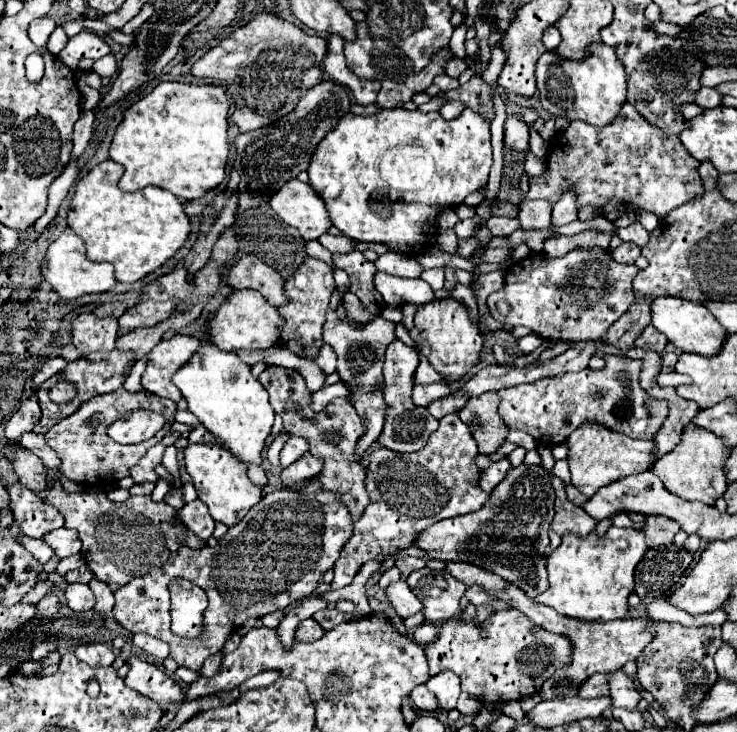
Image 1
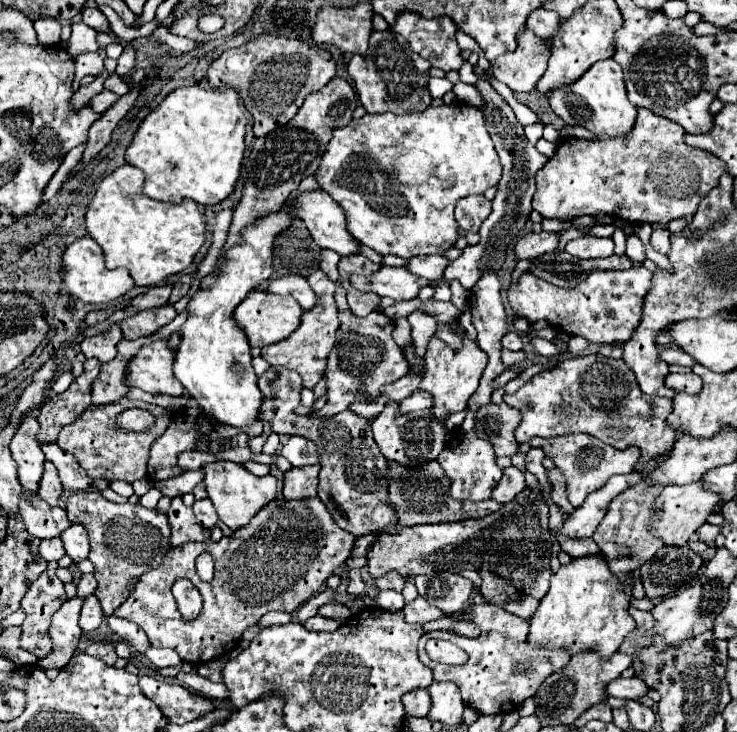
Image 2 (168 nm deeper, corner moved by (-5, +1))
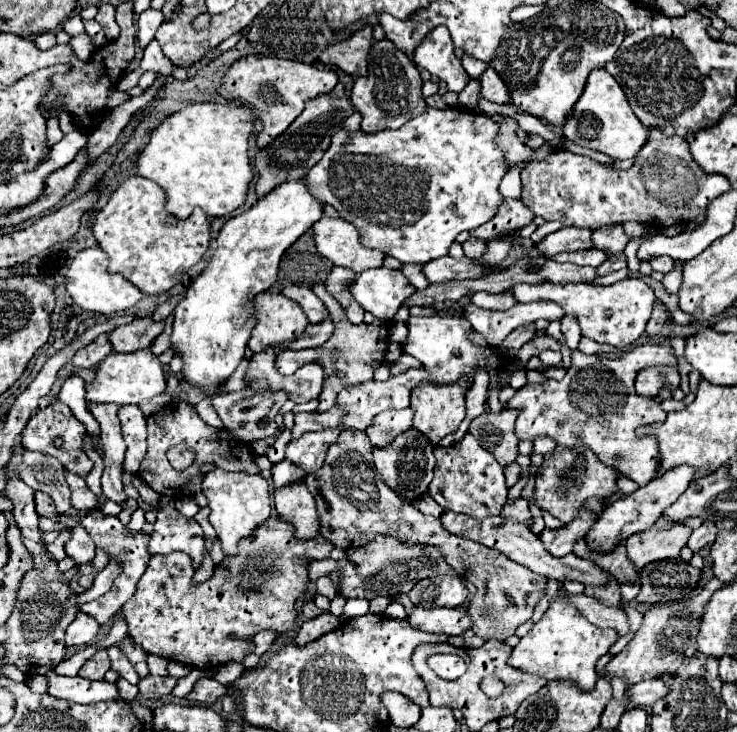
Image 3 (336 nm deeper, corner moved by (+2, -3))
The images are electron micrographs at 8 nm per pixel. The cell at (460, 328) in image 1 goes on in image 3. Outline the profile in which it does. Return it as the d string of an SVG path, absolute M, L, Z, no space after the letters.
M459 378L453 384L437 384L437 382L421 382L421 386L413 388L411 408L415 410L413 426L423 432L433 444L439 444L443 436L457 430L457 426L465 418L465 392L469 386L469 378Z

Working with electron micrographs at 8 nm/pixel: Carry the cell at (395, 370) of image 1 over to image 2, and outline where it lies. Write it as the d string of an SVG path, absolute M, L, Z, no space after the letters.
M396 402L386 404L386 410L372 422L372 434L386 460L402 466L410 466L410 468L436 460L440 450L444 450L446 438L448 438L448 430L444 428L444 424L432 418L430 410L396 416Z

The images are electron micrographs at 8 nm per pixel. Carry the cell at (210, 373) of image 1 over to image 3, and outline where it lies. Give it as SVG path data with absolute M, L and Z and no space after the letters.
M291 180L257 200L247 212L227 220L221 228L209 266L175 306L171 334L173 354L183 360L183 380L199 390L205 400L221 394L221 386L243 360L255 324L253 298L275 284L283 252L321 216L321 202L307 192L305 182Z

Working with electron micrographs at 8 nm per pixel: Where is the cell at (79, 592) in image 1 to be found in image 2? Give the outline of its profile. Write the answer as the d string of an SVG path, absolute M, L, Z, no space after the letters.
M88 596L86 602L84 602L84 606L82 606L82 614L80 614L80 624L78 626L82 628L82 632L90 634L90 632L98 630L98 626L102 624L102 620L104 620L104 614L100 610L98 598L96 596Z

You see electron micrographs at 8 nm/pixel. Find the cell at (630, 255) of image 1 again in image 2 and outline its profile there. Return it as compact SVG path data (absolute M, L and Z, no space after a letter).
M552 252L532 260L526 272L532 272L546 282L562 288L570 288L582 282L594 270L624 270L630 268L632 260L628 256L608 256L608 258L594 258L594 260L580 260L570 256L568 252Z

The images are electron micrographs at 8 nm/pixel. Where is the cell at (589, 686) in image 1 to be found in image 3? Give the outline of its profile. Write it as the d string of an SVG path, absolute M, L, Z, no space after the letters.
M659 678L637 682L637 686L629 688L629 704L637 706L637 708L653 706L667 692L669 692L669 686L663 680L659 680Z

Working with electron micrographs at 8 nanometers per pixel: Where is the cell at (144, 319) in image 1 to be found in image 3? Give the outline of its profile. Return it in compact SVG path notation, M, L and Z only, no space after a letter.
M137 318L131 324L117 326L109 334L109 342L115 352L135 352L139 348L149 348L151 342L163 332L163 322L151 318Z

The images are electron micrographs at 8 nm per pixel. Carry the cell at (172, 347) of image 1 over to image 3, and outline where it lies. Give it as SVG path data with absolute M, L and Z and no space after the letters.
M137 350L129 354L111 352L97 368L97 376L91 386L87 386L85 400L87 402L113 402L113 404L139 404L141 400L149 400L153 396L163 394L167 388L167 378L159 358L149 350Z

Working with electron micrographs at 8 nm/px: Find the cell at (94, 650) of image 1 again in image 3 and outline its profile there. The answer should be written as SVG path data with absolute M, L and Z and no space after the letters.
M97 650L95 656L91 656L79 670L81 678L89 678L89 680L103 680L105 672L109 670L109 656L107 650Z

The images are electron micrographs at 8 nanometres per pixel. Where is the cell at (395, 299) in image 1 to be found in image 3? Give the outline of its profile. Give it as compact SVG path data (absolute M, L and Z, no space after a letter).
M381 266L357 274L349 284L349 292L363 310L371 312L379 320L391 322L399 306L415 294L415 288L399 270Z

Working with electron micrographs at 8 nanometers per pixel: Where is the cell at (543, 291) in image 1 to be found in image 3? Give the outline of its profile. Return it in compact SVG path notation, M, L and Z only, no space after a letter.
M625 278L621 282L615 282L611 286L595 286L595 284L517 284L513 290L513 296L517 302L555 302L559 304L567 314L575 314L581 334L615 348L625 348L633 342L637 342L643 332L645 324L651 318L655 294L653 290L641 280L641 278Z

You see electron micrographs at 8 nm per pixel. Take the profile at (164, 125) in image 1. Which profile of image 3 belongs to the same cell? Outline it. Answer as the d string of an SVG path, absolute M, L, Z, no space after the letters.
M197 102L189 104L173 114L169 114L153 132L149 138L149 144L139 152L139 158L135 162L137 174L153 180L159 184L167 196L165 210L171 212L177 218L187 218L195 206L203 208L209 216L227 216L235 208L239 208L245 202L247 186L253 178L251 166L249 166L249 144L247 138L253 130L253 112L247 106L241 106L237 102Z

